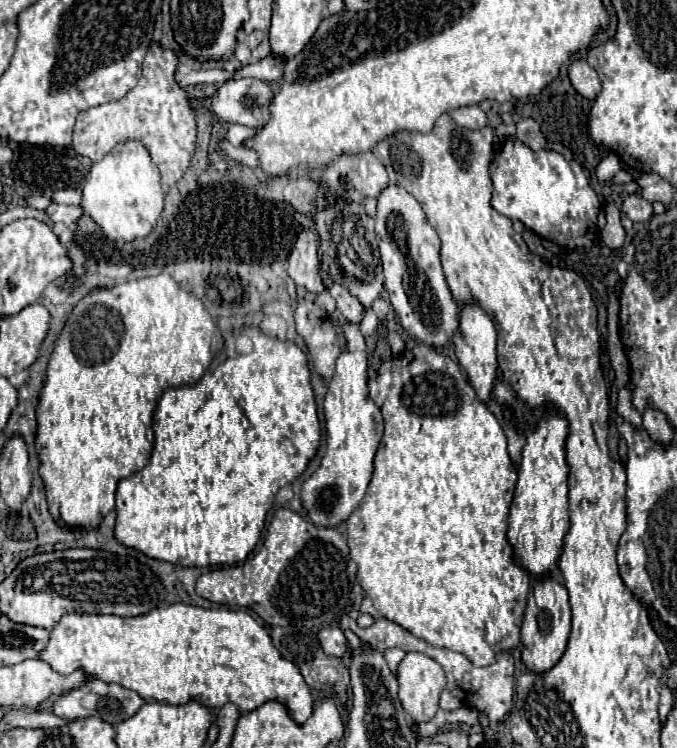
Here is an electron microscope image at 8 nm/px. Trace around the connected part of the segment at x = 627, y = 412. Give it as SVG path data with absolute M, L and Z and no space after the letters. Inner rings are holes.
M624 386L618 394L618 414L628 422L632 424L634 428L642 428L642 416L632 408L632 400L630 400L630 392L632 392L632 386Z

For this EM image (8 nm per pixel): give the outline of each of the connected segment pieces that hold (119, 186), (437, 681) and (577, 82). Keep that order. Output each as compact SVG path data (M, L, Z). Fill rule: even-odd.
M124 142L112 148L100 162L92 164L84 178L82 210L102 228L112 242L132 242L146 238L164 208L160 172L152 164L148 150L140 142Z
M408 652L398 668L398 684L398 698L408 716L420 722L436 716L440 694L446 688L444 670L436 660L420 652Z
M578 58L568 68L568 74L572 76L572 86L578 94L582 94L588 100L594 100L600 92L600 78L592 66L584 58Z

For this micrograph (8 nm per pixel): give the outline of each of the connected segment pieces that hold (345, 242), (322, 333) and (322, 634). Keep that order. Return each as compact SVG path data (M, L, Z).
M336 202L332 208L316 212L314 220L316 220L316 234L320 236L320 258L322 264L328 266L332 280L344 284L366 308L370 308L384 288L382 286L384 278L376 278L376 274L380 276L382 272L382 264L380 254L376 250L378 240L374 232L374 220L366 216L364 206L348 202Z
M300 298L296 304L296 330L306 340L316 372L324 380L330 380L336 370L338 354L346 344L336 334L328 314L312 300Z
M332 626L332 628L322 628L318 632L318 640L324 648L326 654L330 656L336 656L336 658L342 658L348 654L348 640L344 636L344 632L338 628L338 626Z

